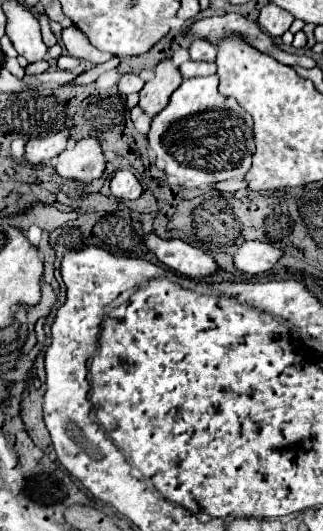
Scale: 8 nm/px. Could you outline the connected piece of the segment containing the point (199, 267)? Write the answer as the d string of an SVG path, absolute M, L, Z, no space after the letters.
M149 233L145 235L147 247L157 255L157 259L167 265L169 269L175 269L177 273L189 277L189 279L205 279L217 273L219 265L197 247L191 247L189 243L181 239L159 239L157 235Z

